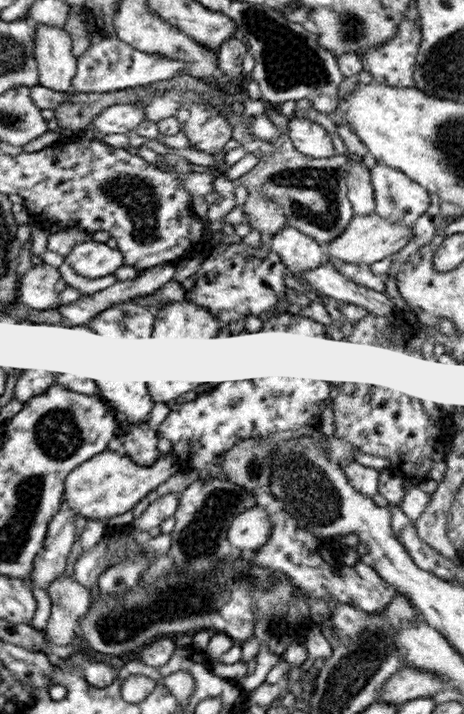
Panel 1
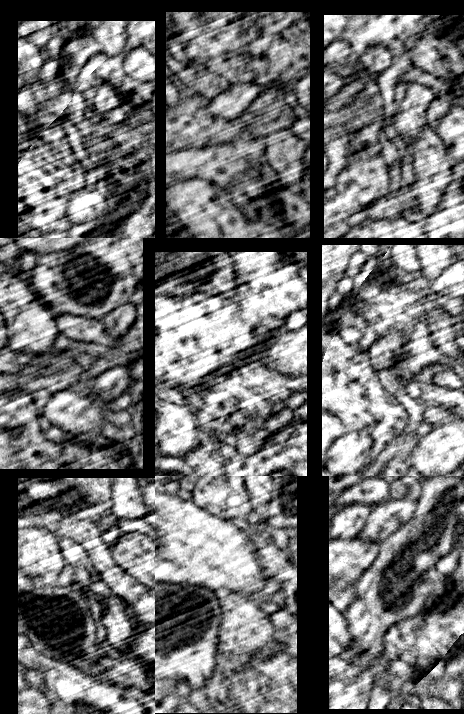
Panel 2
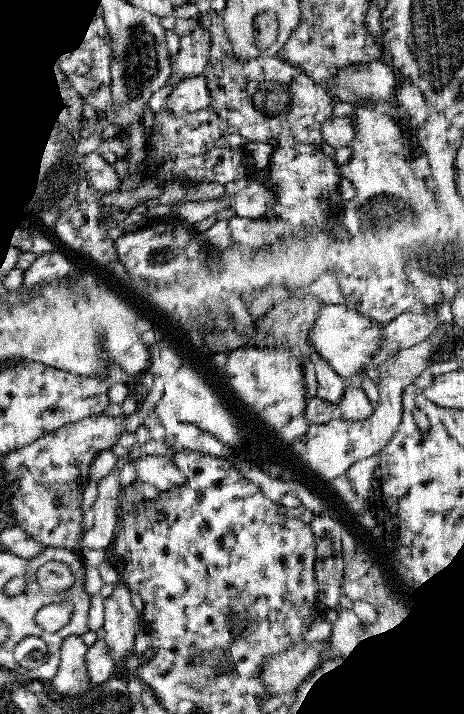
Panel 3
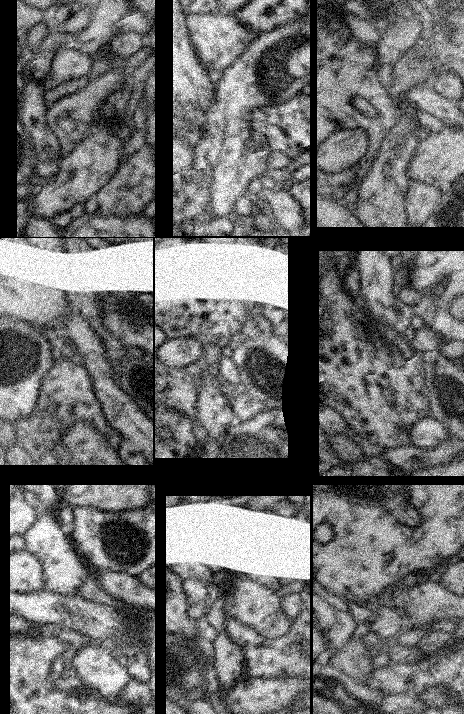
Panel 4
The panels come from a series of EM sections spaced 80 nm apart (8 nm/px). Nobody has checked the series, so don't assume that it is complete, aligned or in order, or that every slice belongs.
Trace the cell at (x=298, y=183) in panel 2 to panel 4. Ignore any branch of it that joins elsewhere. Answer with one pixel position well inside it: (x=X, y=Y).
(x=214, y=411)

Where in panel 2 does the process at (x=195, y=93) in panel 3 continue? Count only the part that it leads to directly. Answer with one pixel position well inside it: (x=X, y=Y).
(x=231, y=103)

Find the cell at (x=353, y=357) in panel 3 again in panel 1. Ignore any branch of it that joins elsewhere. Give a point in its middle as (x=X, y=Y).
(x=366, y=239)

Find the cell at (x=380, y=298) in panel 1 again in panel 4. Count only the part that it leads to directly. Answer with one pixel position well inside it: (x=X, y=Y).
(x=422, y=98)

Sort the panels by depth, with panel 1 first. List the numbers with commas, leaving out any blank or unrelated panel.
1, 2, 4, 3

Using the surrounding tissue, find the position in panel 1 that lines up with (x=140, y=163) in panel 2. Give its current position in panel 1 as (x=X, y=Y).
(x=186, y=582)

